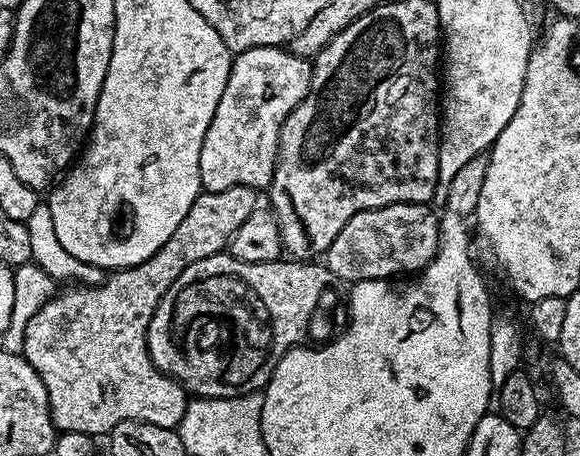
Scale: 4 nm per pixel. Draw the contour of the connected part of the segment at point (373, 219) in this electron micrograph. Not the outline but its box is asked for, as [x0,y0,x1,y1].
[326,203,440,283]

